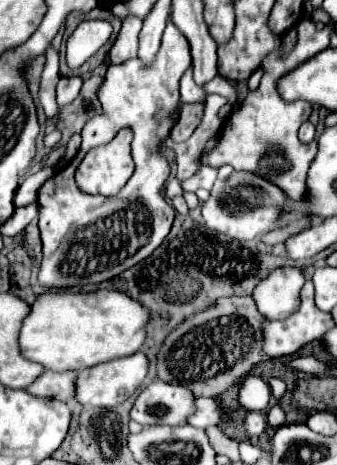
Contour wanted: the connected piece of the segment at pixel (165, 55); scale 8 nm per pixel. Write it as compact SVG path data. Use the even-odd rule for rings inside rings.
M169 19L161 49L157 53L157 59L151 63L151 67L141 67L141 62L137 59L130 59L119 65L109 65L103 80L103 85L99 89L99 101L103 105L103 113L93 117L81 131L83 141L77 151L77 155L63 167L63 171L55 173L53 179L47 179L41 189L37 191L37 203L39 203L39 229L41 229L41 239L43 239L43 261L39 267L39 283L43 287L83 287L83 285L93 285L101 283L107 279L117 277L121 271L133 267L141 259L149 257L167 237L171 231L171 223L175 217L173 207L165 201L163 197L163 185L169 177L169 163L161 155L161 141L167 137L173 129L171 113L179 107L179 79L183 73L191 67L191 53L189 53L189 43L185 35L173 25ZM129 127L135 133L133 141L133 159L135 159L135 173L131 175L127 183L127 193L125 197L93 197L85 195L77 183L75 183L75 169L77 163L87 155L89 149L99 147L109 143L119 129Z

